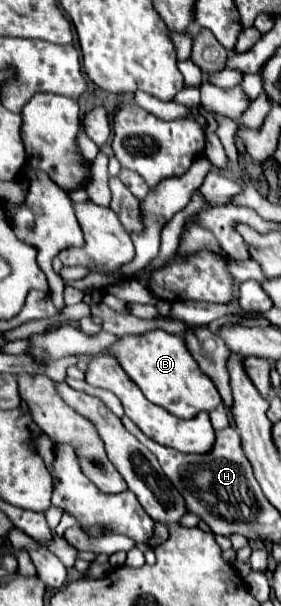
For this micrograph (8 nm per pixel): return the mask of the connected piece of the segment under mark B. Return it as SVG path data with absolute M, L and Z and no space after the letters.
M161 329L147 331L143 335L125 335L101 355L113 355L131 381L143 391L143 395L175 417L193 419L197 413L213 411L221 403L219 391L215 389L213 381L199 369L181 335L171 335Z

